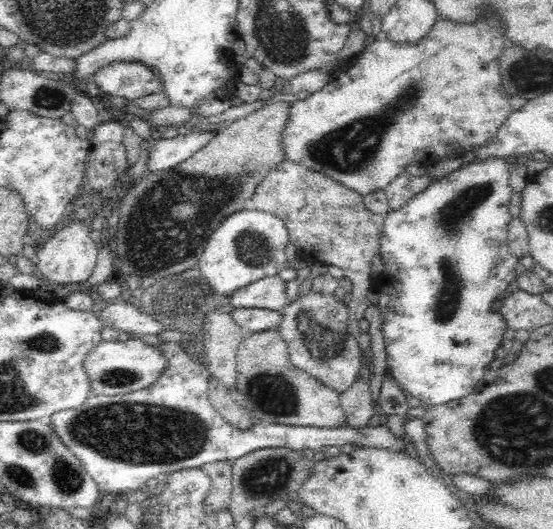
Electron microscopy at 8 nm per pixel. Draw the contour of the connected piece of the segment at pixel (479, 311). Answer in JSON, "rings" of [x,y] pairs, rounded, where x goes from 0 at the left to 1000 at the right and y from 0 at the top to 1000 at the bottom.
{"rings":[[[884,297],[837,312],[832,319],[810,327],[803,335],[785,340],[778,352],[761,355],[723,397],[702,399],[694,410],[693,437],[689,442],[685,484],[694,499],[691,543],[684,552],[684,577],[691,595],[691,631],[698,652],[698,690],[729,739],[740,741],[767,764],[788,769],[808,764],[817,756],[830,756],[857,741],[875,707],[886,699],[886,688],[895,681],[893,664],[908,652],[908,633],[917,620],[910,599],[890,590],[890,575],[906,563],[911,548],[935,529],[929,507],[937,499],[933,484],[917,474],[919,423],[928,412],[919,401],[926,353],[922,353],[922,310],[904,297]]]}

